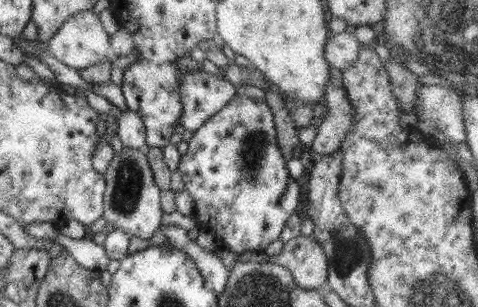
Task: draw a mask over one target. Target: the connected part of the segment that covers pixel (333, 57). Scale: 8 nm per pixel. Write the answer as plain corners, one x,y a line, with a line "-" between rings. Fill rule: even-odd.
343,31
328,38
324,53
329,66
343,71
357,60
361,48
353,33

